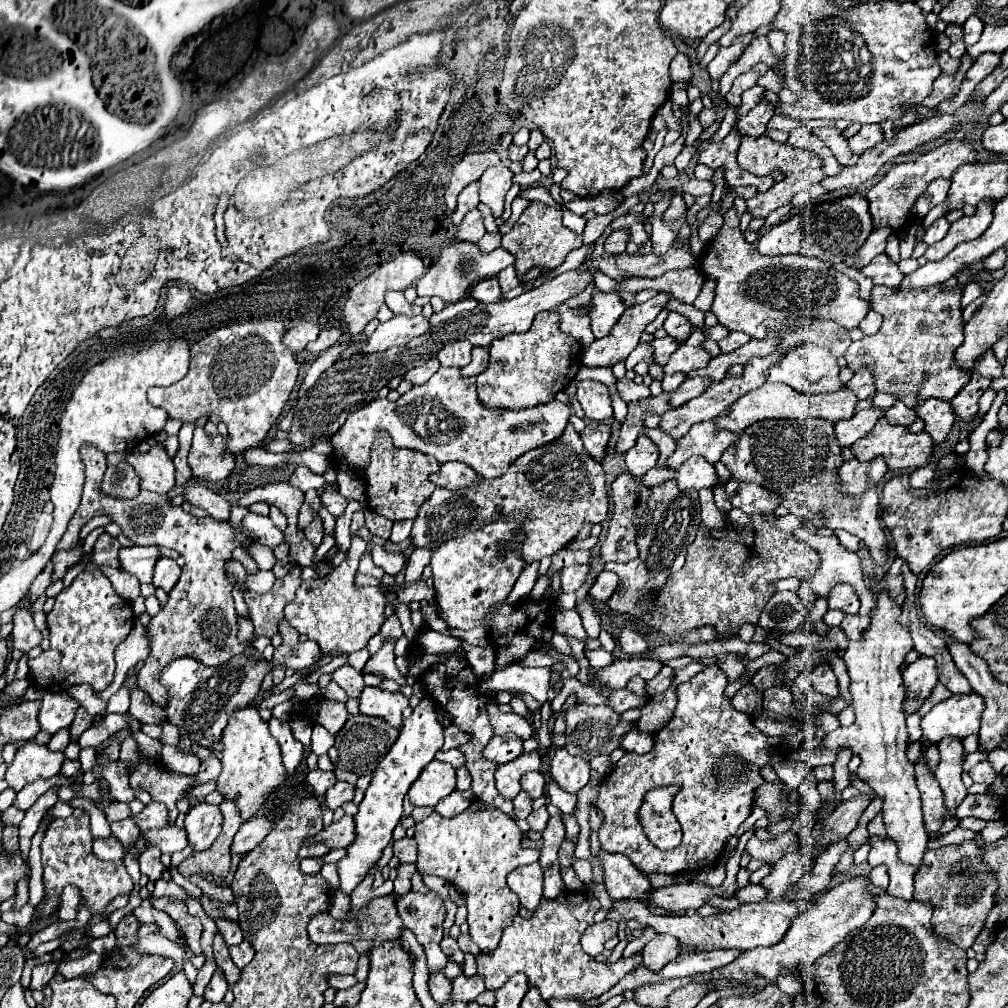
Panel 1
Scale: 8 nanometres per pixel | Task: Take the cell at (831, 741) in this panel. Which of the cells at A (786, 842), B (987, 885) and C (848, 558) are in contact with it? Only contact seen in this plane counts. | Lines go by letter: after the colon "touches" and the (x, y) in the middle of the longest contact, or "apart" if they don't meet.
A: apart
B: touches (922, 859)
C: touches (875, 605)

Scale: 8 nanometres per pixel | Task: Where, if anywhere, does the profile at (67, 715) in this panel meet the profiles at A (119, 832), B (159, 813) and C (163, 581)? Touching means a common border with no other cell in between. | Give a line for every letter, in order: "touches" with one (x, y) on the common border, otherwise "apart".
A: apart
B: apart
C: apart

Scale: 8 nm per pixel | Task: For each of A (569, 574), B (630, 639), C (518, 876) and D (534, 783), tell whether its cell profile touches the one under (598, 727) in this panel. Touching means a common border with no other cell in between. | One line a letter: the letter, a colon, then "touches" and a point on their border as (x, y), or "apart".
A: apart
B: apart
C: apart
D: apart

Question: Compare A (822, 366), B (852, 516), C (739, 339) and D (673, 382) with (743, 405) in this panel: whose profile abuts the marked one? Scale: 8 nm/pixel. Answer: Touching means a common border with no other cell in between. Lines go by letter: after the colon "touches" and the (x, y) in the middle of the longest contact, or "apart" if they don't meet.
A: touches (802, 391)
B: touches (788, 418)
C: apart
D: apart

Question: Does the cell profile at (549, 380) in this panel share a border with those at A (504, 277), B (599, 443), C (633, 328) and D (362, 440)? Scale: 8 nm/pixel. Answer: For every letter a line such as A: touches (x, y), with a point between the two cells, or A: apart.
A: apart
B: apart
C: touches (580, 356)
D: touches (504, 407)

